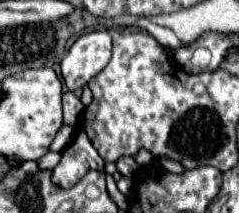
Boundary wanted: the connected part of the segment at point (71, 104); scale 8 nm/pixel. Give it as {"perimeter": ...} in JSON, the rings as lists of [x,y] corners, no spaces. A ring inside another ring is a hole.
{"perimeter":[[[64,92],[62,104],[64,104],[64,122],[70,124],[70,126],[76,126],[82,112],[84,112],[84,106],[82,106],[80,98],[76,94],[72,94],[72,92]]]}

